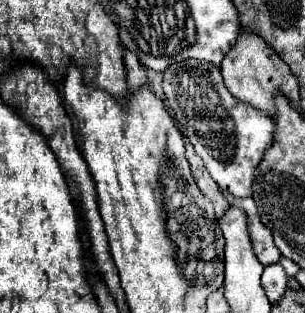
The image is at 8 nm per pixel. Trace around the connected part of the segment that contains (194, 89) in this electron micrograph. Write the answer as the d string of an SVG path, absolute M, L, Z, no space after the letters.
M194 60L174 64L174 68L164 72L162 86L174 120L184 126L190 144L204 160L206 170L218 182L218 186L228 190L234 198L252 196L254 170L274 142L274 122L266 118L264 112L234 100L222 82L220 68L206 62Z

